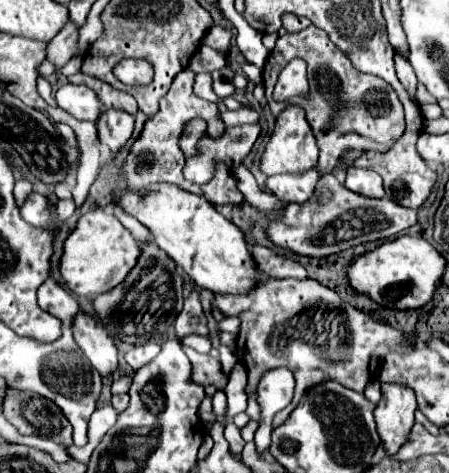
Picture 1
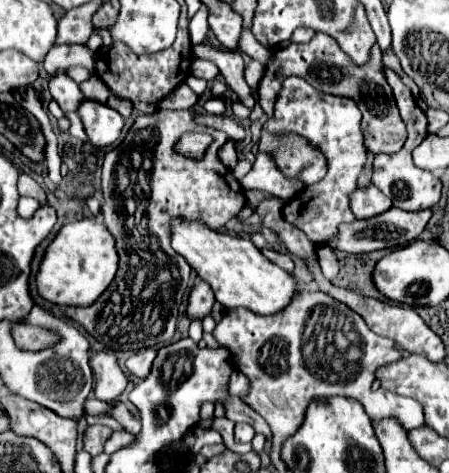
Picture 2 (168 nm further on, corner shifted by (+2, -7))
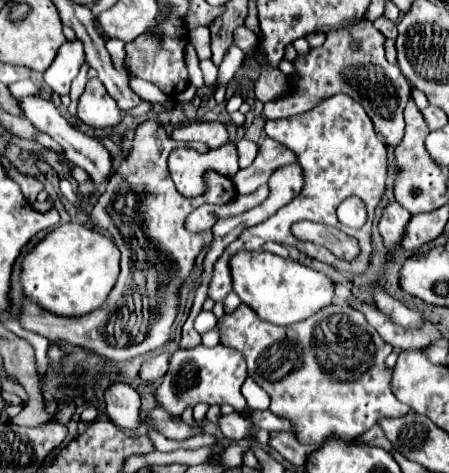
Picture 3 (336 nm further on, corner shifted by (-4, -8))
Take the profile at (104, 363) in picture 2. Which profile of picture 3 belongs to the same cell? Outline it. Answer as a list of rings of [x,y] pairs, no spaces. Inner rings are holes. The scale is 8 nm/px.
[[[112,384],[106,390],[106,412],[110,420],[126,432],[136,432],[142,426],[140,396],[128,384]]]

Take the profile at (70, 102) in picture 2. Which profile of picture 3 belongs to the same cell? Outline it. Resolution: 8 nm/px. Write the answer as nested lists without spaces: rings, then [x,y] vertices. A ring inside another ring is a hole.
[[[80,40],[66,42],[60,50],[58,56],[54,58],[52,66],[44,72],[44,82],[60,96],[70,92],[70,82],[76,78],[80,72],[80,66],[84,64],[84,46]]]

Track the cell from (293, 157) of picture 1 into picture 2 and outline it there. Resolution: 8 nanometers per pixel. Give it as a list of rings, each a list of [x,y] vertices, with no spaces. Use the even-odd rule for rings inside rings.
[[[260,151],[252,165],[252,171],[242,179],[242,185],[250,185],[250,189],[268,191],[280,199],[294,199],[298,191],[306,189],[306,183],[294,183],[294,179],[286,179],[278,169],[272,153]]]

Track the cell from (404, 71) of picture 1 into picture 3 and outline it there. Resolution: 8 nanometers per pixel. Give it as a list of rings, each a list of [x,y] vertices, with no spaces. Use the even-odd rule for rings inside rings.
[[[384,16],[378,18],[378,20],[374,22],[374,26],[376,26],[386,38],[396,38],[396,26],[394,26],[390,20],[386,20]]]

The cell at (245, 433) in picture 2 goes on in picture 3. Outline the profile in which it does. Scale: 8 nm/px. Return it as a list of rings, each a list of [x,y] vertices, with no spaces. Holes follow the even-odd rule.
[[[232,412],[232,414],[222,414],[220,420],[218,420],[218,426],[222,430],[222,434],[234,442],[240,442],[246,438],[246,434],[250,432],[250,424],[238,414],[238,412]]]

